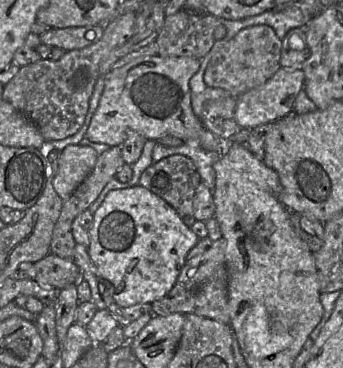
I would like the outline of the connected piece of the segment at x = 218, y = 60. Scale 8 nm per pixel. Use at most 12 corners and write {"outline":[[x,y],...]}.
{"outline":[[270,26],[239,31],[203,79],[237,98],[280,68]]}

